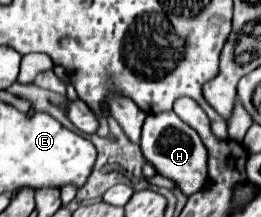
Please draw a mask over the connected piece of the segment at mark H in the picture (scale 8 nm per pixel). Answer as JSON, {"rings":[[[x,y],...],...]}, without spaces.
{"rings":[[[174,112],[146,116],[140,148],[144,158],[154,164],[158,174],[172,178],[186,196],[198,192],[208,178],[208,148],[202,144],[202,138],[194,132],[194,128],[184,124],[184,120],[180,120]]]}

